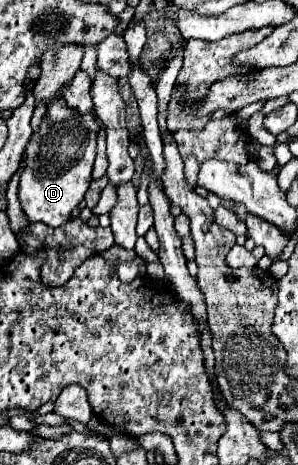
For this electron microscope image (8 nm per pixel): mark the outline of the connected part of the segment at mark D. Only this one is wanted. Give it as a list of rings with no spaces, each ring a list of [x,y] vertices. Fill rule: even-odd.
[[[54,98],[24,150],[24,170],[20,172],[18,200],[28,222],[42,222],[58,228],[70,220],[70,212],[80,204],[92,180],[96,156],[96,136],[100,122],[94,114],[76,114],[64,98]]]

